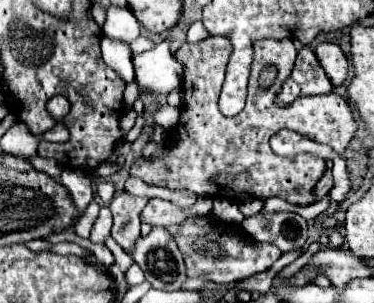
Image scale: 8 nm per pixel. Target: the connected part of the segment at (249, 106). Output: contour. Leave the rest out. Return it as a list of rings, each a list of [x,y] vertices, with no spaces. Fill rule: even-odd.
[[[207,37],[199,43],[183,43],[175,57],[183,63],[185,67],[185,75],[183,75],[183,111],[181,111],[181,119],[179,125],[169,131],[169,141],[163,153],[161,161],[147,161],[147,159],[137,159],[131,167],[131,175],[143,179],[149,185],[159,185],[159,187],[167,187],[167,189],[187,189],[193,191],[197,195],[205,195],[205,197],[213,197],[213,195],[223,195],[229,193],[231,199],[235,201],[243,201],[243,199],[267,199],[267,197],[281,197],[293,205],[309,205],[313,203],[311,199],[311,191],[315,187],[315,183],[321,179],[321,175],[325,173],[325,165],[323,159],[317,157],[309,157],[309,155],[299,155],[293,159],[281,159],[277,157],[271,147],[269,147],[269,135],[275,135],[275,131],[281,129],[291,129],[297,131],[301,135],[307,135],[309,139],[315,139],[317,143],[329,145],[333,151],[345,151],[347,143],[351,141],[351,137],[357,131],[357,125],[353,121],[351,115],[351,107],[347,105],[347,101],[341,95],[335,93],[327,93],[321,97],[303,97],[297,99],[295,103],[287,105],[287,107],[279,107],[275,103],[277,95],[279,95],[279,87],[283,87],[285,79],[291,73],[291,67],[295,63],[297,51],[293,45],[293,39],[261,39],[253,45],[253,61],[251,63],[251,76],[247,88],[246,104],[235,117],[225,117],[219,111],[219,93],[221,93],[221,85],[225,79],[225,67],[231,55],[231,43],[227,41],[227,37]],[[263,65],[277,65],[277,79],[275,83],[267,89],[267,91],[259,91],[257,87],[257,77],[259,77],[259,69],[263,69]]]

